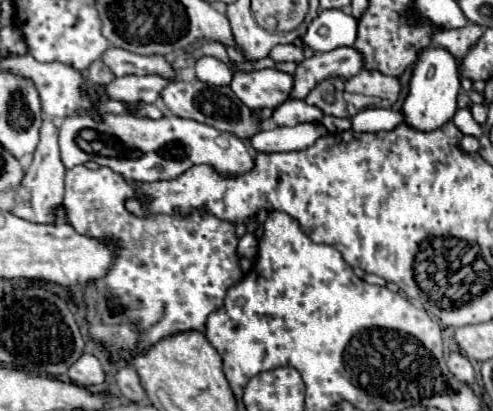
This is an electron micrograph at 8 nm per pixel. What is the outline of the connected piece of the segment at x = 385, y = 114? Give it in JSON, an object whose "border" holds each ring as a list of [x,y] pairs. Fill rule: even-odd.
{"border":[[[363,108],[351,118],[351,122],[355,132],[381,132],[393,130],[397,124],[401,124],[403,114],[391,108]]]}

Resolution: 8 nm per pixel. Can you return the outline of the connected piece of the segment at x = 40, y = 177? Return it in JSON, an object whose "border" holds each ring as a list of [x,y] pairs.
{"border":[[[45,118],[43,126],[41,126],[41,142],[33,154],[33,162],[31,162],[21,186],[17,188],[17,194],[15,194],[17,206],[15,206],[13,214],[17,214],[19,218],[25,218],[29,222],[53,224],[55,218],[53,218],[51,210],[63,202],[63,178],[65,178],[65,166],[59,158],[57,126]]]}

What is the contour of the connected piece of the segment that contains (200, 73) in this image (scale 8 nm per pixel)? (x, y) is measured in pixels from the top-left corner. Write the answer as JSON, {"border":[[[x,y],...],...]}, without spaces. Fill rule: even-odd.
{"border":[[[213,56],[199,58],[195,64],[195,74],[197,74],[197,80],[211,86],[227,86],[231,82],[229,66]]]}

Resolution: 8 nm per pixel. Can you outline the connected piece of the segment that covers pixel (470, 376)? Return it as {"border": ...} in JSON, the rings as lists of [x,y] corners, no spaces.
{"border":[[[451,352],[449,354],[449,370],[459,382],[469,384],[469,386],[475,384],[473,366],[471,366],[469,360],[465,360],[465,356],[461,356],[461,352]]]}

